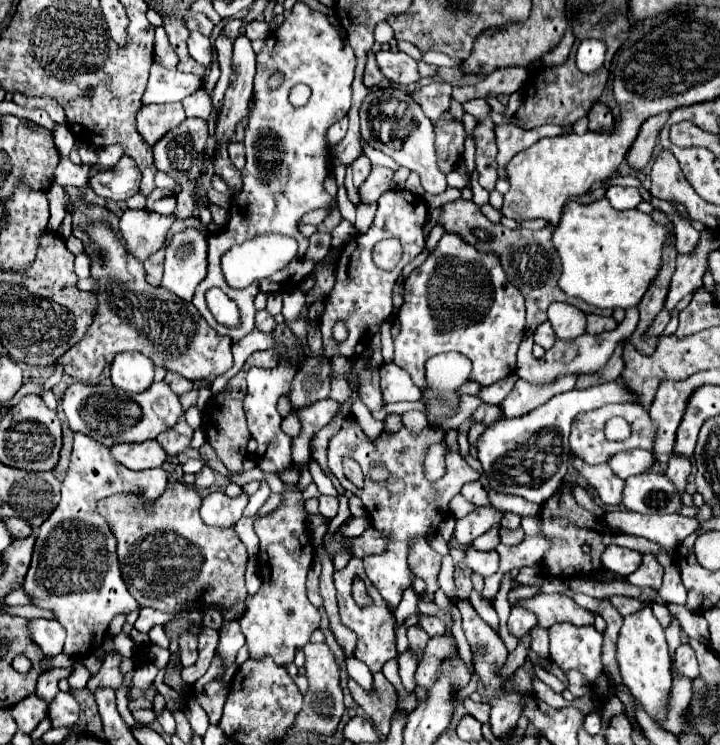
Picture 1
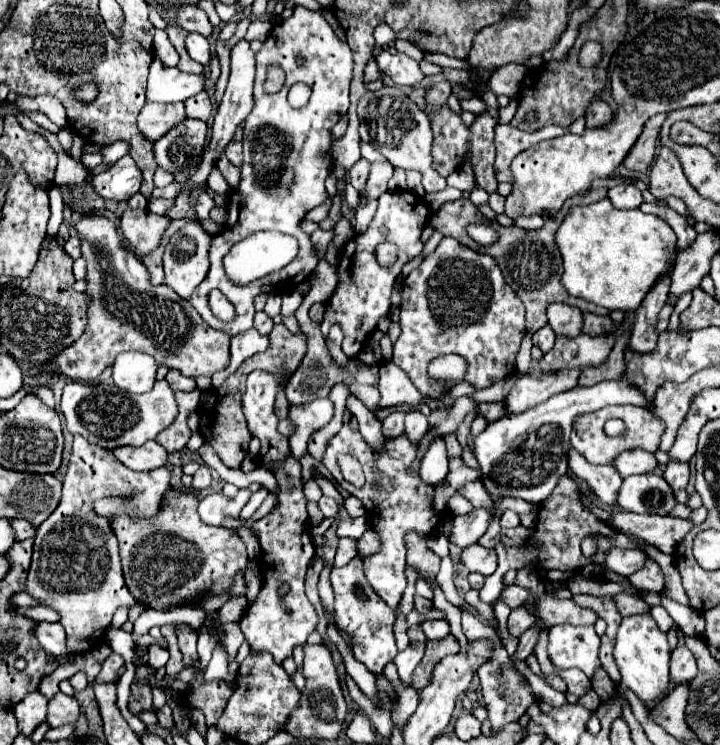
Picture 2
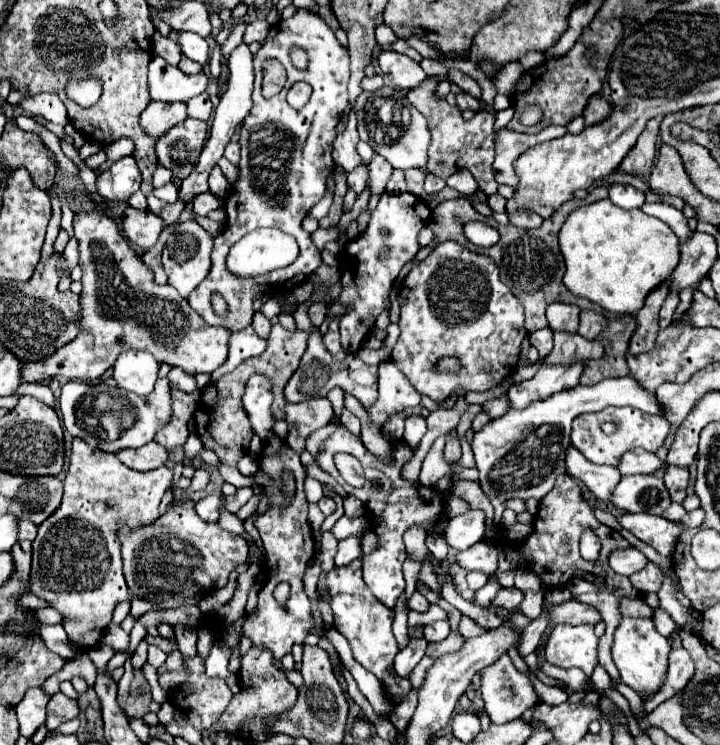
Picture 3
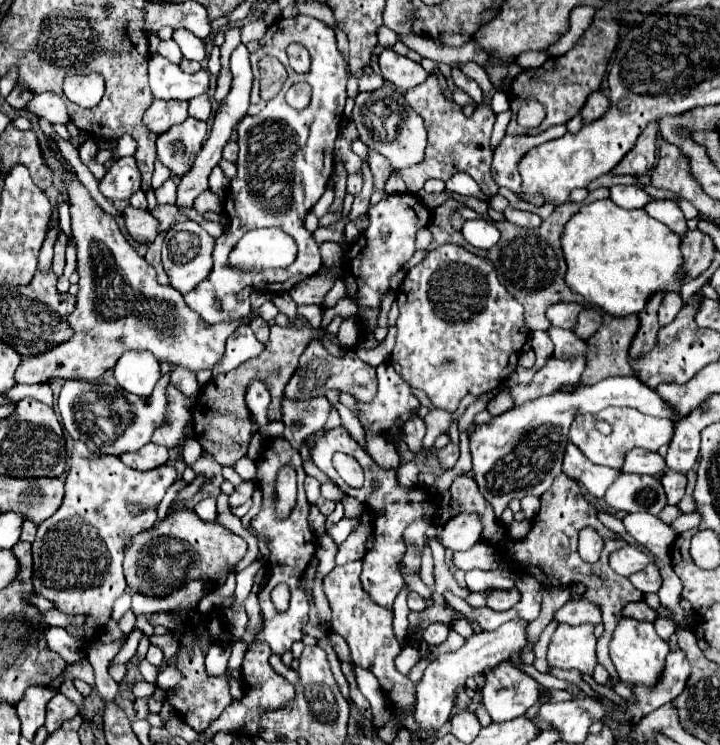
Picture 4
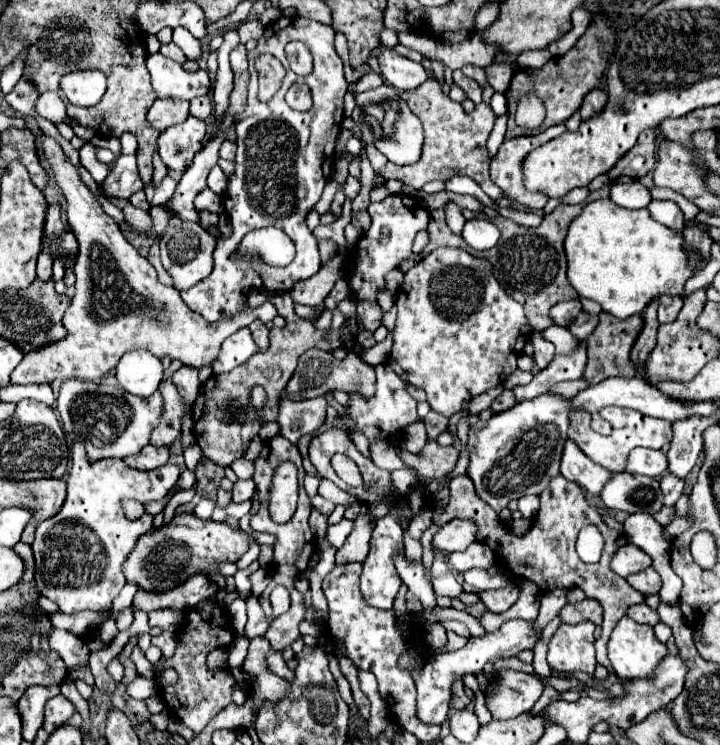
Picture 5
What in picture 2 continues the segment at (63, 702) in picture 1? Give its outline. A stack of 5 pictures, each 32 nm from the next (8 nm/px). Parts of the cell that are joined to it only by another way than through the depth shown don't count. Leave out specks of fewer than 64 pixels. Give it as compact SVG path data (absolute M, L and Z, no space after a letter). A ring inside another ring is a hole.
M58 692L48 702L48 718L46 718L46 724L50 728L58 728L62 724L68 724L68 722L78 720L78 714L80 714L80 708L78 708L76 698L70 698L70 696Z

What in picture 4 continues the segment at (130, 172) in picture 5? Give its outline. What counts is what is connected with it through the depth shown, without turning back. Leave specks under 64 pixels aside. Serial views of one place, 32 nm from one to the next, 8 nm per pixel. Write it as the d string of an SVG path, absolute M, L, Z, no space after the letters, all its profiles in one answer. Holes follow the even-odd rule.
M134 156L116 158L98 184L100 192L108 200L128 200L134 192L140 190L140 172Z

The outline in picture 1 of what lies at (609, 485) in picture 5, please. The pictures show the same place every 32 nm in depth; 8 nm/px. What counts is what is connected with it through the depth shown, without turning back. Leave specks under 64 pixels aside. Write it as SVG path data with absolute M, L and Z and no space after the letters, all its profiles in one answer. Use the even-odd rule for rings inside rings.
M644 472L626 478L620 504L640 514L674 514L680 508L680 496L664 474Z

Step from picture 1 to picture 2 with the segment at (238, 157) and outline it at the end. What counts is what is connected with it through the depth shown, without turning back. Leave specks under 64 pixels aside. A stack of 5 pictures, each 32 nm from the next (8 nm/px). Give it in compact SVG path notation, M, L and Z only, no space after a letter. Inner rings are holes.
M230 142L228 148L224 150L224 154L228 156L228 160L230 160L234 166L240 166L240 160L242 160L242 144L240 144L240 142Z

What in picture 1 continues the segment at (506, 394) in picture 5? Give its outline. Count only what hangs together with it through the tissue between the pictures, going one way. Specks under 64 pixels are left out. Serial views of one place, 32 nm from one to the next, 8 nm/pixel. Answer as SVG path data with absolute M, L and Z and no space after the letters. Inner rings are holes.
M480 404L478 410L472 414L469 418L471 425L474 423L492 424L496 420L502 418L502 412L500 412L500 406L494 406L494 404Z

